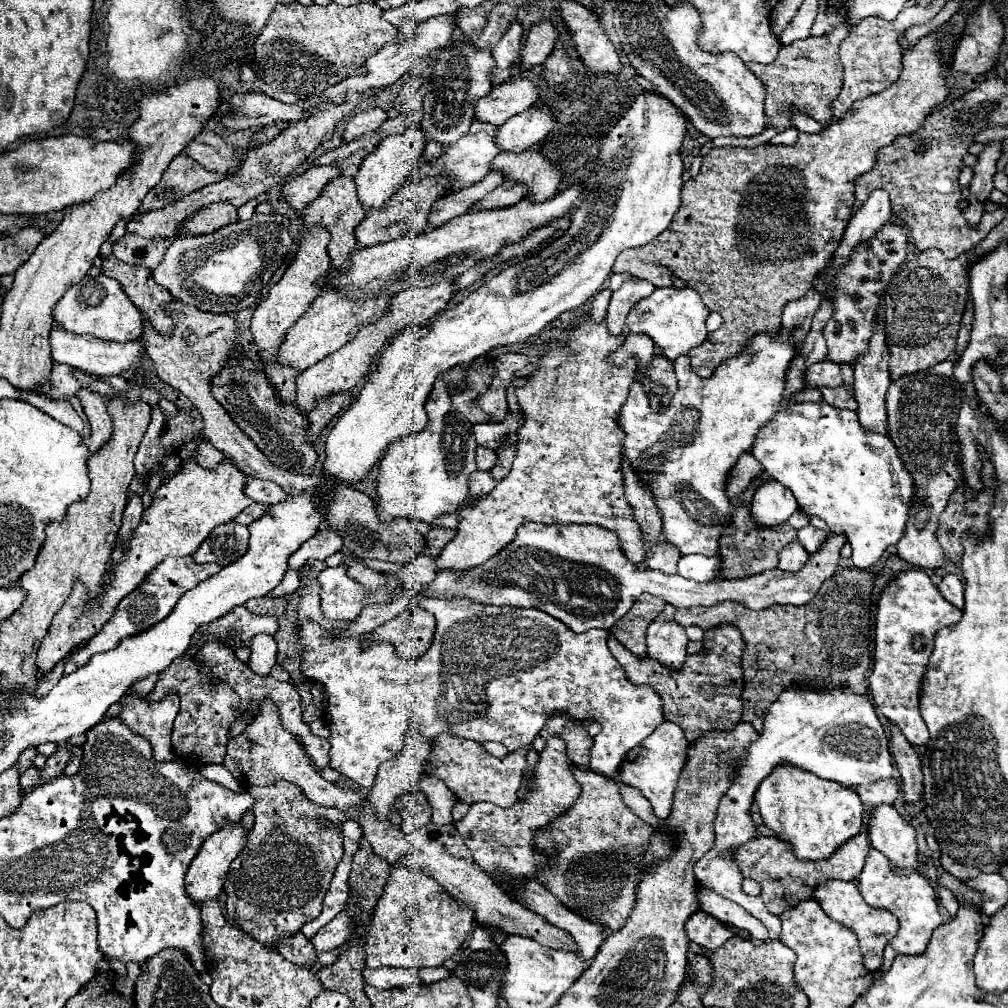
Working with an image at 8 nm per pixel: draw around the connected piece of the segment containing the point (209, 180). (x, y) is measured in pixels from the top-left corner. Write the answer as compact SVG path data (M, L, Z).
M180 153L163 172L161 182L145 196L143 212L165 208L181 200L183 196L197 192L219 180L223 180L223 174L201 168L201 164L197 164L191 156Z

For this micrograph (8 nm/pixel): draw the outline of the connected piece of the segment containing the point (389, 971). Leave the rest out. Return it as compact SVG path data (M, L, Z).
M377 968L377 970L363 970L365 980L379 990L391 990L397 986L411 986L421 984L417 970L399 970L399 968Z

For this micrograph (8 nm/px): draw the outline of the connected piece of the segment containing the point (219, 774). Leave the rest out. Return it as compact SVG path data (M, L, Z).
M209 764L209 766L201 766L199 772L207 778L213 780L217 784L223 784L225 788L229 788L231 792L245 792L245 788L241 784L237 784L237 780L231 776L231 772L223 766L223 764Z

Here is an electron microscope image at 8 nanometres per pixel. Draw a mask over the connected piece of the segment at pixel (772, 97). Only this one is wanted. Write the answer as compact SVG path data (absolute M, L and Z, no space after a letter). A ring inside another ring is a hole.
M843 22L843 24L837 24L825 36L817 36L817 38L809 36L805 40L795 40L791 46L781 48L777 58L771 64L759 64L759 62L747 64L747 68L761 80L767 91L765 112L767 112L769 126L789 128L791 126L789 114L781 110L789 110L791 106L799 108L819 124L829 126L829 122L833 120L831 102L841 92L841 84L843 84L839 46L841 46L841 40L845 40L847 32L849 28Z

